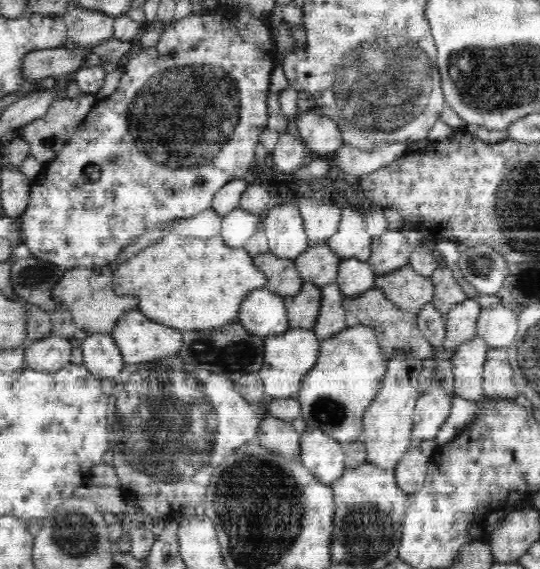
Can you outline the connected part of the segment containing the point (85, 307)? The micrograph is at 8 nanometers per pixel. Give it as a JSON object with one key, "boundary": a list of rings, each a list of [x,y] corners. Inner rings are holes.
{"boundary":[[[109,266],[99,269],[69,269],[53,287],[51,297],[65,303],[65,307],[73,313],[72,319],[81,329],[85,329],[85,334],[110,333],[125,313],[138,307],[137,297],[121,296],[114,292],[113,279],[114,272]]]}

